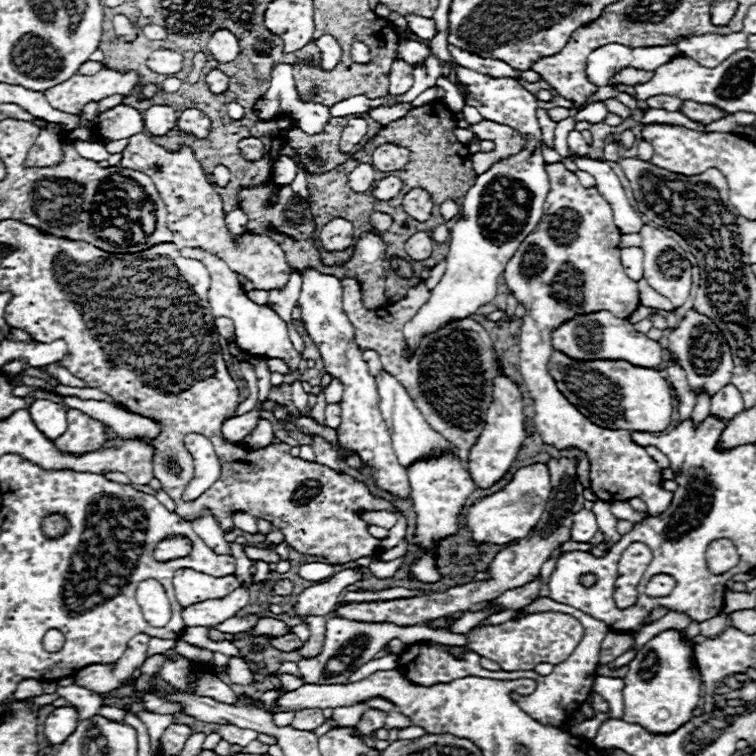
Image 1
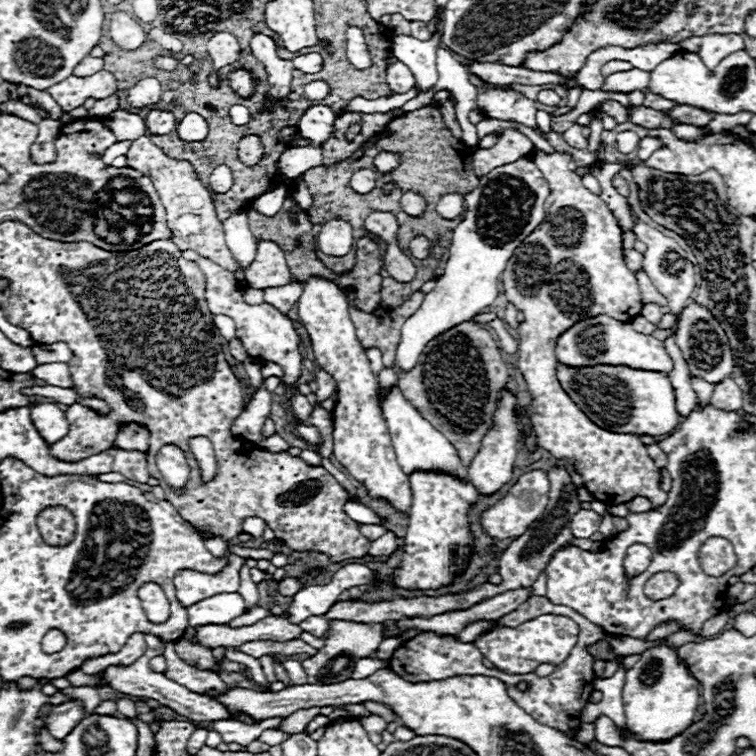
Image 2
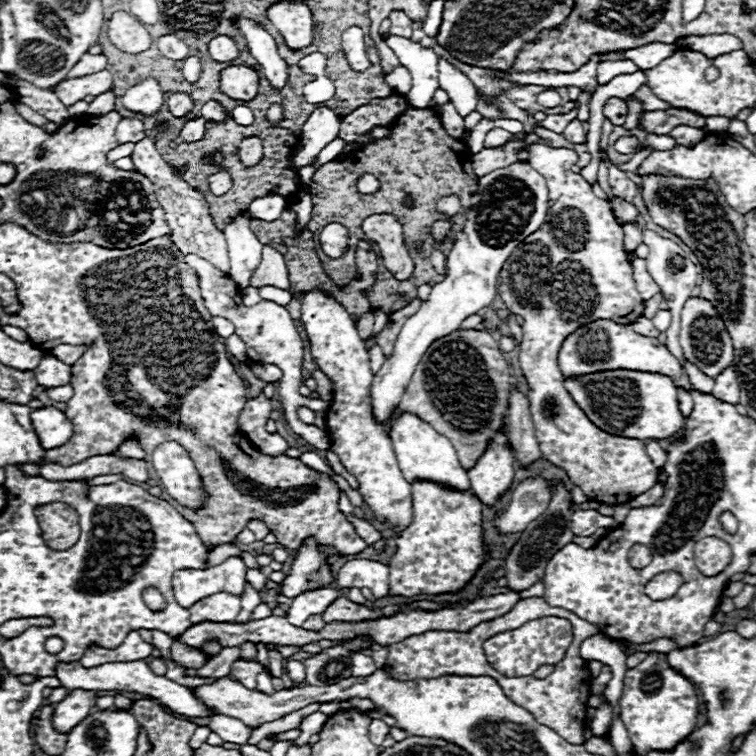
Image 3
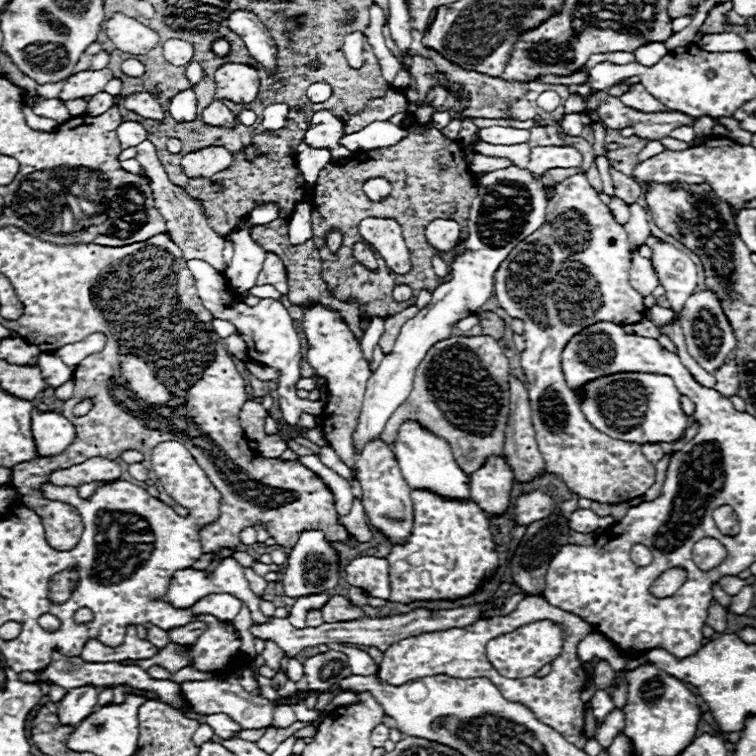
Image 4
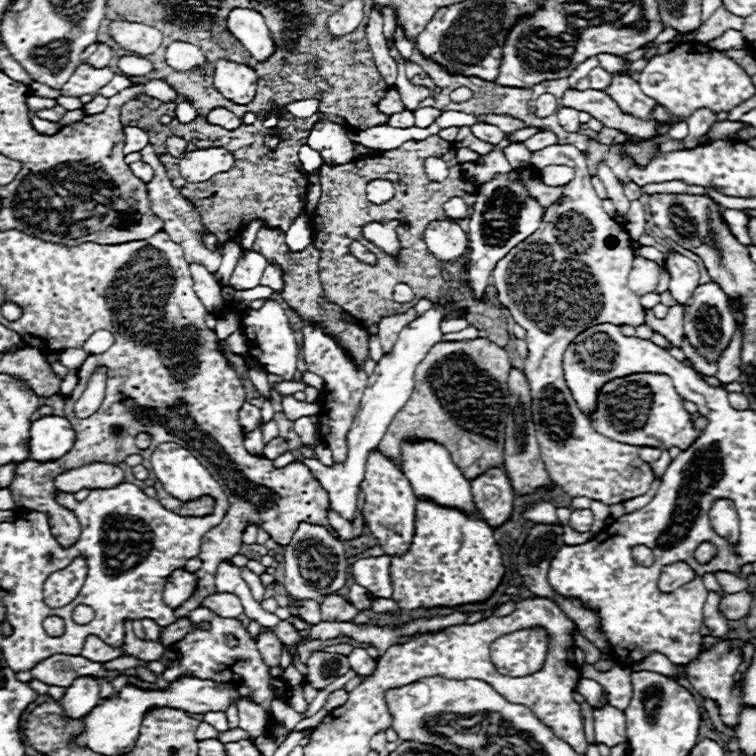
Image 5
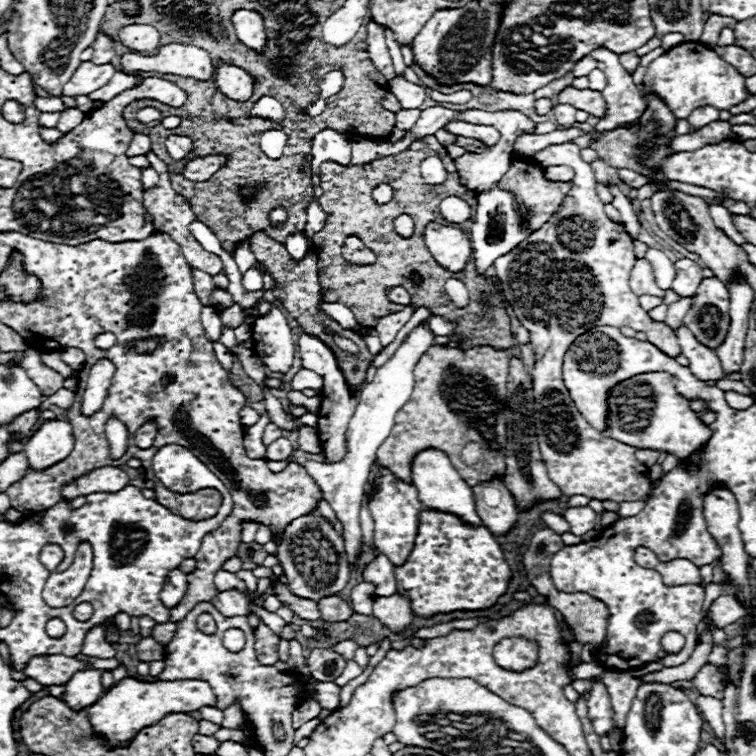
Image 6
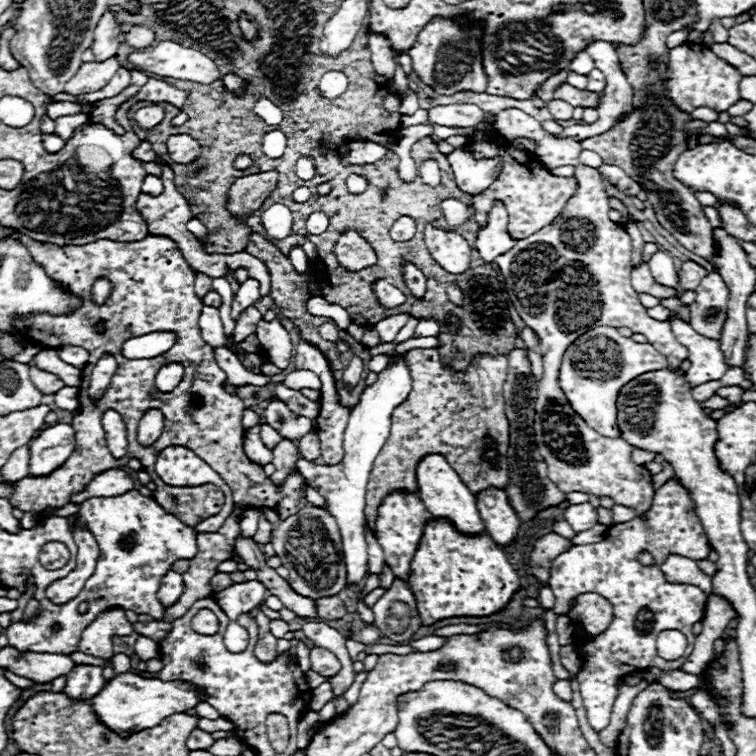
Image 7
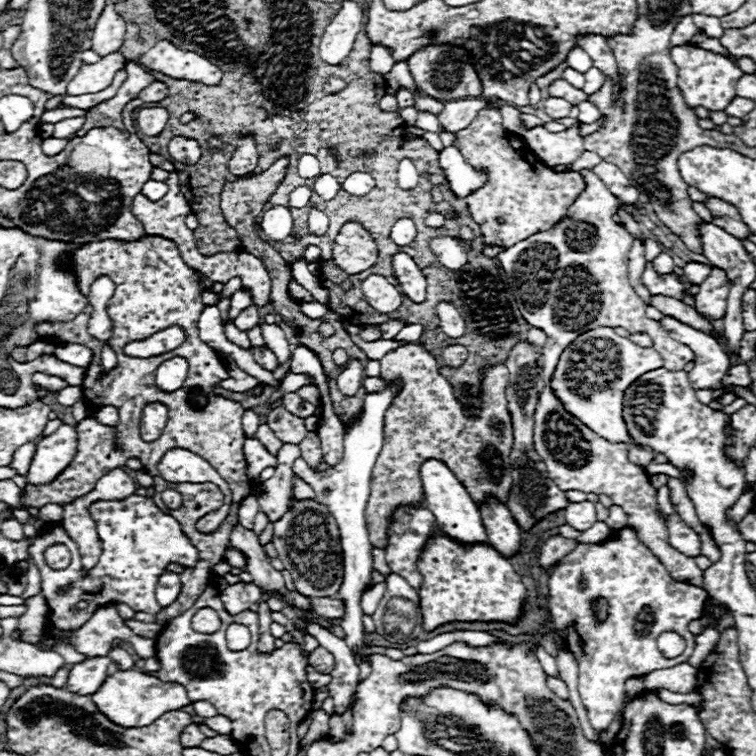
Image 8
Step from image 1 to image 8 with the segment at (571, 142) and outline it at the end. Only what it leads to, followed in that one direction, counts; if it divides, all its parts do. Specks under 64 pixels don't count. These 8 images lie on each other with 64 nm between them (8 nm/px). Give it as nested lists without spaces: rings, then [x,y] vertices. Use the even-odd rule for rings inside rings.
[[[548,98],[548,100],[544,100],[544,108],[550,118],[558,120],[558,118],[566,118],[570,114],[572,104],[566,102],[564,98]]]

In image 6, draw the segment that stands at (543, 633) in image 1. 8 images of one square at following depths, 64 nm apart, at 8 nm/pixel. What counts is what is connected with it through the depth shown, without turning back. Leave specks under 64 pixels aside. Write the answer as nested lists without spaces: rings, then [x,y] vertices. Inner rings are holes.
[[[504,638],[494,646],[496,664],[512,672],[524,672],[526,668],[536,666],[536,654],[538,646],[528,638]]]

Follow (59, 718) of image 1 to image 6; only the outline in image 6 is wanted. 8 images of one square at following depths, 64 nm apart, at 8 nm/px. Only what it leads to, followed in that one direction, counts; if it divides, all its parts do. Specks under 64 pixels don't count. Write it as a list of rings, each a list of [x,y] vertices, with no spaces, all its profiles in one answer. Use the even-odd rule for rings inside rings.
[[[84,670],[72,676],[66,684],[66,692],[62,694],[64,702],[74,710],[80,712],[84,708],[90,708],[98,698],[102,696],[102,682],[100,682],[100,670]]]

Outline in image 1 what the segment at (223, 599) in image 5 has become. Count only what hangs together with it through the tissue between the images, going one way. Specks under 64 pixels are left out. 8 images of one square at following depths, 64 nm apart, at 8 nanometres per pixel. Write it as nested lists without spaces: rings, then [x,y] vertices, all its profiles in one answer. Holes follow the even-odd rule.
[[[236,588],[228,598],[224,600],[206,600],[200,604],[192,604],[182,610],[184,626],[216,626],[228,618],[232,618],[240,608],[248,604],[250,590],[248,588]]]

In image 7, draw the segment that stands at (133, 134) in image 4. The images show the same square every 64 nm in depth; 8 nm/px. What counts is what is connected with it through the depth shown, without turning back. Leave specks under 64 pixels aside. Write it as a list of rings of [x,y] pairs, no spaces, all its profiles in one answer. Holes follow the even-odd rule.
[[[142,140],[142,142],[140,142],[140,146],[136,146],[136,148],[132,150],[132,156],[134,156],[134,158],[138,158],[138,160],[146,160],[146,162],[154,162],[154,160],[164,162],[162,158],[158,158],[158,156],[152,152],[150,142],[146,142],[146,140]]]

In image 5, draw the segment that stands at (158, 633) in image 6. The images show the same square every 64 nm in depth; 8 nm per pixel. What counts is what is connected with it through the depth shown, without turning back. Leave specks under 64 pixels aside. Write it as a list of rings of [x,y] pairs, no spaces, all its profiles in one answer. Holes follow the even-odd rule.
[[[186,618],[184,620],[178,620],[176,624],[170,624],[168,628],[162,628],[162,644],[164,646],[174,644],[176,640],[186,638],[190,630],[192,630],[192,622],[188,622]]]

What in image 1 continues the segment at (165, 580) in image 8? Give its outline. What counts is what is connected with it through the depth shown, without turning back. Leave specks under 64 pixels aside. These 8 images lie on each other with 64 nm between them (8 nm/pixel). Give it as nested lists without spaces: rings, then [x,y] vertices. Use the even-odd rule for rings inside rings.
[[[180,570],[174,574],[174,592],[176,600],[180,602],[182,608],[206,600],[218,600],[228,596],[228,592],[234,592],[238,588],[238,578],[232,576],[208,576],[196,570]]]

